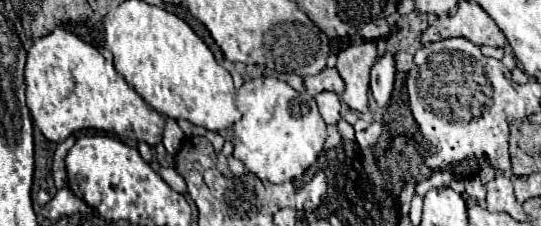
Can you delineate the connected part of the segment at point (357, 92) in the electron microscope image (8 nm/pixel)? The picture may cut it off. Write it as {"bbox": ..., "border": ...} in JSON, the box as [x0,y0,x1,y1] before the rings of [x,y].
{"bbox":[336,42,378,112],"border":[[[362,42],[348,46],[338,54],[336,70],[342,76],[346,90],[342,100],[354,112],[368,112],[368,74],[378,58],[376,42]]]}

